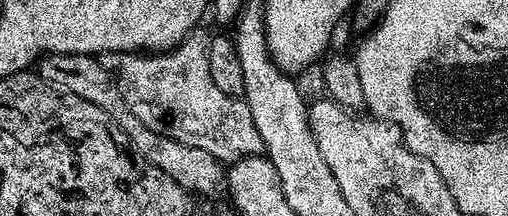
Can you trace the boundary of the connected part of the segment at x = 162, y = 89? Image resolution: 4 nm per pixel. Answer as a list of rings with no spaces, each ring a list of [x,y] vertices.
[[[196,30],[177,47],[158,54],[101,52],[98,53],[97,59],[101,66],[105,66],[105,70],[114,76],[115,85],[121,90],[125,106],[134,116],[141,118],[141,122],[145,122],[149,130],[182,144],[197,146],[197,150],[213,154],[220,162],[234,162],[243,159],[244,156],[260,155],[263,152],[263,142],[246,99],[224,94],[213,83],[213,78],[209,78],[208,37],[202,36],[201,33],[202,31]]]

